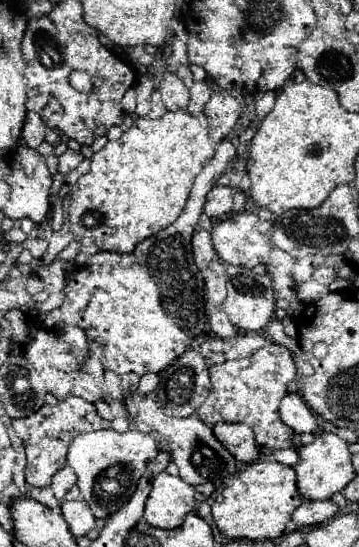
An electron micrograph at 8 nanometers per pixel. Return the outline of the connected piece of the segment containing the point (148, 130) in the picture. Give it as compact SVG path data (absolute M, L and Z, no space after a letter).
M213 92L209 102L205 104L203 114L199 116L191 116L187 110L175 110L175 112L165 112L161 118L155 120L137 118L133 126L125 130L119 140L107 142L107 146L93 156L89 174L77 180L71 192L71 206L69 206L69 222L73 234L79 240L85 240L85 236L93 238L97 246L107 252L119 252L119 254L133 252L139 242L143 242L151 234L167 228L177 220L177 216L187 206L197 174L201 172L205 162L215 154L215 146L217 146L215 142L225 140L233 130L233 126L239 122L239 118L241 118L241 106L227 92Z

